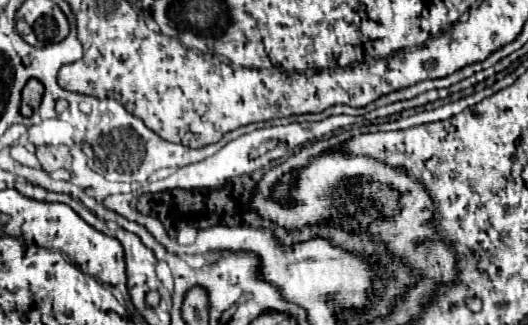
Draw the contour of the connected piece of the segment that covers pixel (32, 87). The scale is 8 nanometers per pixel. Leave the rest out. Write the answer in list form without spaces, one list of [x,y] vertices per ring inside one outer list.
[[[36,78],[28,80],[28,84],[22,90],[22,116],[26,116],[26,118],[32,116],[32,112],[40,106],[42,94],[44,94],[42,82],[38,82]]]

